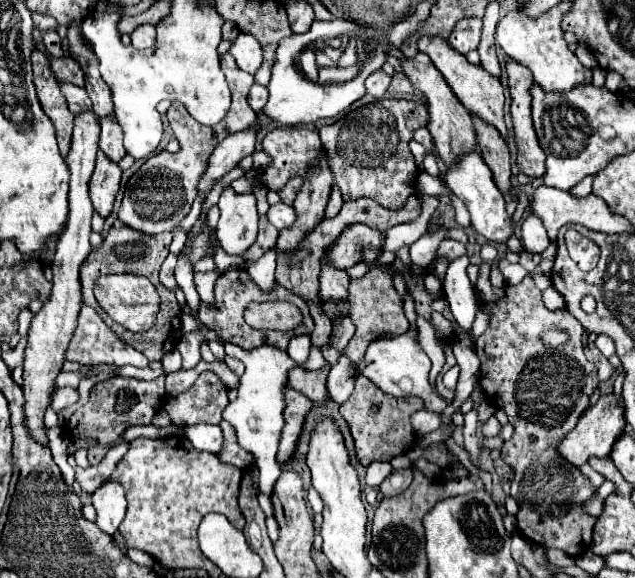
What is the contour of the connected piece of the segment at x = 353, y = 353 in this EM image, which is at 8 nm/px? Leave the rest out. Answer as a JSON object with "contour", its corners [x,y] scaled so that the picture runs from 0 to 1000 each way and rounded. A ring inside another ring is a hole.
{"contour":[[[576,431],[570,434],[570,455],[576,455],[583,465],[573,479],[567,483],[554,483],[551,497],[548,497],[548,521],[551,521],[551,552],[561,562],[561,576],[554,583],[554,590],[545,600],[545,618],[564,631],[564,625],[570,625],[576,600],[589,590],[598,587],[598,580],[605,580],[608,587],[627,583],[633,576],[643,573],[646,559],[636,548],[633,538],[633,514],[624,503],[620,490],[617,490],[617,476],[614,476],[614,458],[595,458],[592,448],[598,445],[595,431]]]}

